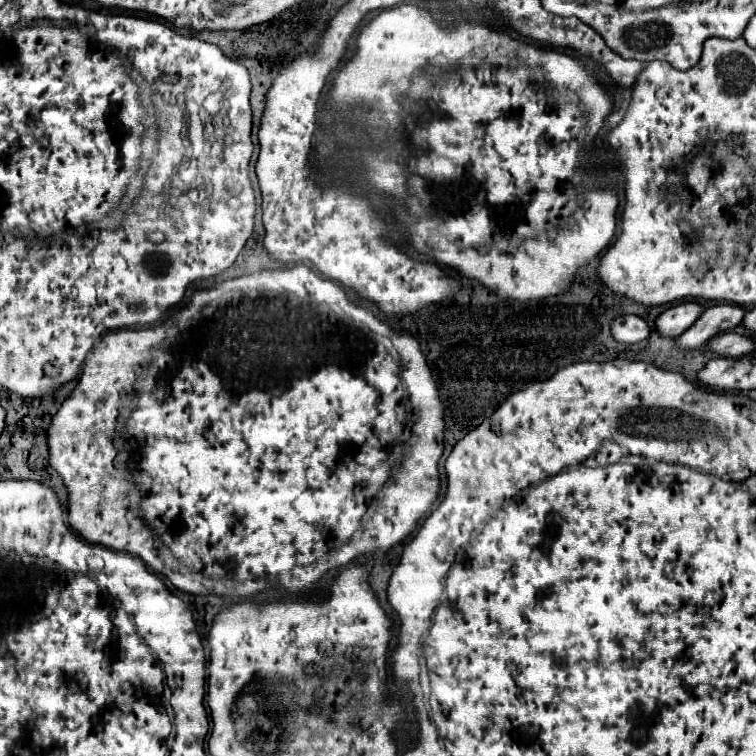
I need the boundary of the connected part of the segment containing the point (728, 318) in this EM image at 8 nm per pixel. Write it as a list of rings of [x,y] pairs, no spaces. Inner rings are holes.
[[[737,305],[709,307],[709,309],[703,311],[701,319],[697,319],[693,323],[693,327],[689,327],[683,335],[679,335],[675,339],[675,343],[677,343],[677,347],[681,351],[699,349],[711,337],[715,337],[721,331],[727,331],[727,329],[733,329],[735,325],[739,325],[743,315],[745,315],[745,309],[741,309]]]

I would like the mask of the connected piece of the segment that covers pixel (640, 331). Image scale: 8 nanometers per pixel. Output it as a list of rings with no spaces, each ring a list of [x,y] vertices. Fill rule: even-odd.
[[[621,315],[611,321],[611,337],[619,343],[639,343],[649,337],[649,325],[637,315]]]

